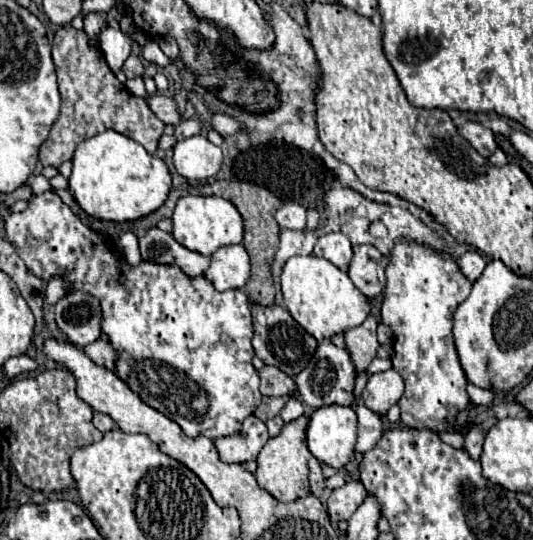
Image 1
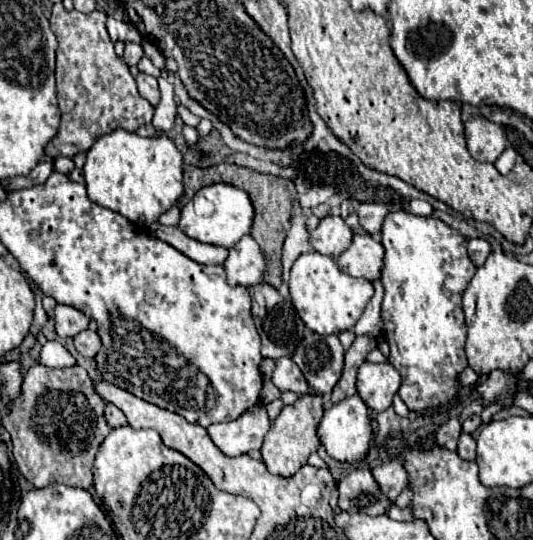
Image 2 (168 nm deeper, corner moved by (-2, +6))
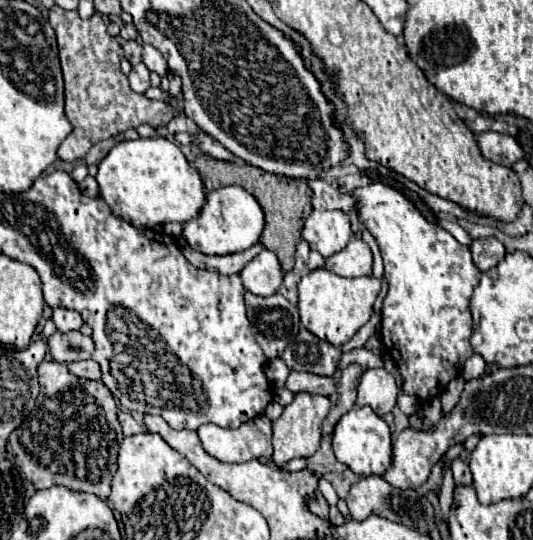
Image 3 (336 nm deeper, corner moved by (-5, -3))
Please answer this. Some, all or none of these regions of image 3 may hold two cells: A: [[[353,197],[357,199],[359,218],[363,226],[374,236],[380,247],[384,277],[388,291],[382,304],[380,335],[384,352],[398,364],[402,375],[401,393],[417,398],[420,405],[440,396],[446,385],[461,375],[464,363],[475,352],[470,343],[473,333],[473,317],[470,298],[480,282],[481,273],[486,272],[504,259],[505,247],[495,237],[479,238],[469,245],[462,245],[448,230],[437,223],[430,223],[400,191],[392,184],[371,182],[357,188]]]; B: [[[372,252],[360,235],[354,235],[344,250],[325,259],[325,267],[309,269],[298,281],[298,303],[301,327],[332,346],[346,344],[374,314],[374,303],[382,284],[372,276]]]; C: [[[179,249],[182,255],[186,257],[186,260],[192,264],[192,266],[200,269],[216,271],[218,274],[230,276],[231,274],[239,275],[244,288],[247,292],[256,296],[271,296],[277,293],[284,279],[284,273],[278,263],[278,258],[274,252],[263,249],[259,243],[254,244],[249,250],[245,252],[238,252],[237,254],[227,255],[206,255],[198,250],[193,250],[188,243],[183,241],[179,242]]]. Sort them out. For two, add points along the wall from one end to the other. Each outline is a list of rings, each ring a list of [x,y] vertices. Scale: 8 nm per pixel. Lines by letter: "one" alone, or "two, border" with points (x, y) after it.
A: two, border (469, 245), (471, 260), (480, 273)
B: two, border (325, 268), (344, 277), (371, 276)
C: two, border (261, 247), (241, 268), (239, 274)

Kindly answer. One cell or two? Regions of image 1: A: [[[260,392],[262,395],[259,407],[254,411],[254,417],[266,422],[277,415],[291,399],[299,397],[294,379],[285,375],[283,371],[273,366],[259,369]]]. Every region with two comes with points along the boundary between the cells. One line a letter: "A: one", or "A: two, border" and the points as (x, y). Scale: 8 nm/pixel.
A: two, border (296, 388), (293, 388), (287, 394), (262, 396)

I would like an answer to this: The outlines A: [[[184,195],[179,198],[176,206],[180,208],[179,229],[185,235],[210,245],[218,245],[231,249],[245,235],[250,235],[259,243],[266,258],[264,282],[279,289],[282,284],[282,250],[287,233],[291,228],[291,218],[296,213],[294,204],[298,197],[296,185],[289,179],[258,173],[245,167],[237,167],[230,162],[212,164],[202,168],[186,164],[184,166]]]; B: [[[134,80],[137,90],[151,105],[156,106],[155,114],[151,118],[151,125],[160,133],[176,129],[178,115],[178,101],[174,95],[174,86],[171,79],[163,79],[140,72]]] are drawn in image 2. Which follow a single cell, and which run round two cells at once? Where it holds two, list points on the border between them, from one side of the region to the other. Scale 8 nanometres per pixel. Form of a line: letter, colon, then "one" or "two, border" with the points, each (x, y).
A: two, border (181, 207), (207, 184), (218, 181), (234, 184), (248, 196), (253, 208), (250, 233)
B: two, border (157, 78), (159, 100), (155, 105)

